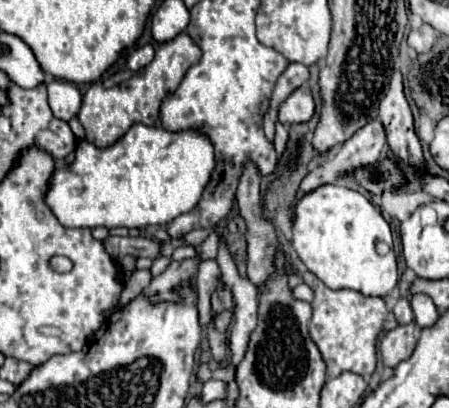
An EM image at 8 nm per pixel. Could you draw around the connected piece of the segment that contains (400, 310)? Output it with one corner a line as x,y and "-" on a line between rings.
402,297
402,299
396,303
396,307
394,307
394,315
396,315
396,321
402,323
402,325
414,321
414,311
412,311
412,307
410,307
410,301

